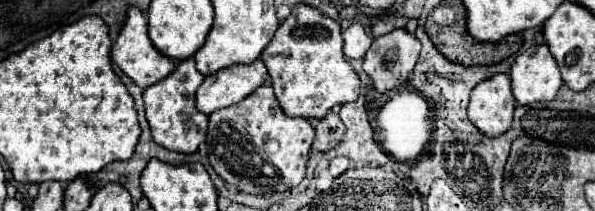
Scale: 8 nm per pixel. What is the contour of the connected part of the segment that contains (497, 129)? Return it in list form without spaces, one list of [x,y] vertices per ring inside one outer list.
[[[493,75],[489,81],[477,85],[467,107],[469,121],[485,137],[499,137],[513,121],[513,95],[509,93],[509,77]]]

